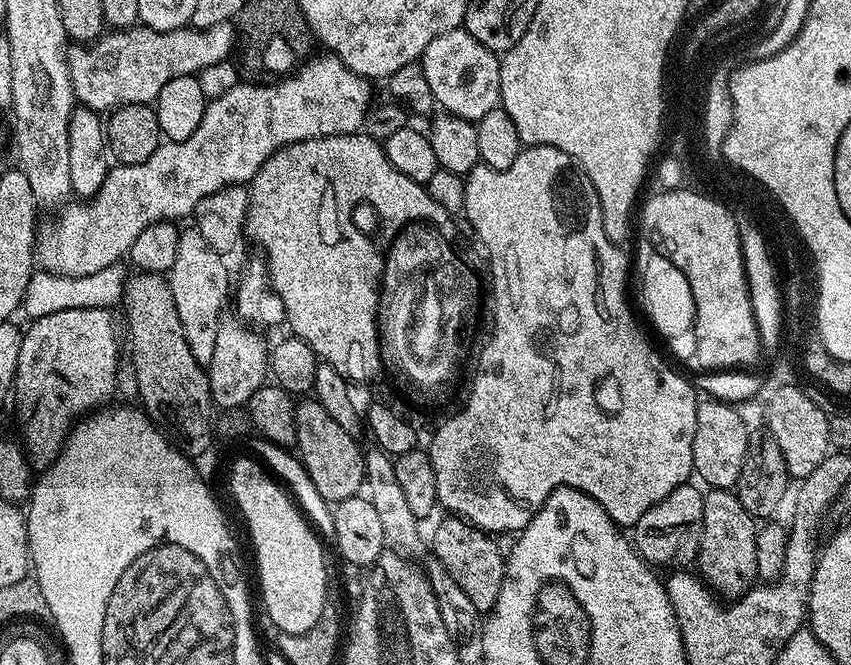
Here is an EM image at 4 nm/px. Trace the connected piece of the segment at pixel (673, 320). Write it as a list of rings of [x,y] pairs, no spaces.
[[[651,254],[640,268],[640,300],[652,328],[664,339],[664,344],[680,360],[691,361],[696,355],[696,307],[690,282],[674,262],[659,254]]]

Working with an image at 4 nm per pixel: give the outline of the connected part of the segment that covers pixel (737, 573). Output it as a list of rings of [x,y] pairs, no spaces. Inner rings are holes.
[[[714,488],[704,492],[702,542],[694,564],[698,569],[700,579],[717,596],[739,598],[757,583],[760,575],[758,554],[754,550],[757,527],[757,517],[750,515],[746,506],[738,502],[735,491]]]

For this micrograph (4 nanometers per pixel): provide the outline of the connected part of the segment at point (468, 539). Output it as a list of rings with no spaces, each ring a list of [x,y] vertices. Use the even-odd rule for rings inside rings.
[[[451,514],[443,517],[445,520],[432,532],[432,546],[430,552],[442,560],[447,573],[450,574],[458,586],[462,588],[466,597],[474,602],[481,614],[491,612],[494,602],[498,602],[498,590],[502,590],[504,581],[505,553],[495,544],[493,537],[480,528],[475,528],[467,520]]]

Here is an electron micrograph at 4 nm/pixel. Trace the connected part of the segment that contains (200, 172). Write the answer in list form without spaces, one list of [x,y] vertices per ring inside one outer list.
[[[331,54],[323,55],[324,56],[313,55],[311,58],[305,59],[303,63],[297,67],[295,72],[275,82],[247,82],[248,84],[237,82],[226,94],[214,98],[213,100],[208,100],[207,103],[205,103],[202,122],[198,124],[198,130],[194,130],[194,134],[190,134],[190,138],[177,140],[175,142],[161,143],[160,148],[154,150],[154,154],[150,154],[150,158],[146,158],[146,162],[138,162],[137,164],[117,163],[115,166],[109,167],[106,182],[102,182],[98,194],[91,197],[90,202],[76,202],[80,204],[72,204],[73,202],[65,203],[58,212],[60,220],[54,221],[45,232],[43,229],[43,231],[39,233],[34,253],[39,267],[45,272],[51,272],[58,276],[94,275],[98,271],[106,269],[111,264],[117,263],[121,258],[127,257],[128,251],[132,249],[134,242],[138,238],[138,234],[142,234],[142,230],[146,230],[151,224],[156,224],[160,220],[180,222],[183,216],[191,217],[193,213],[195,213],[198,202],[202,202],[202,198],[206,198],[218,190],[229,188],[235,184],[247,185],[258,174],[260,167],[262,167],[278,149],[284,148],[287,144],[302,142],[310,138],[322,138],[323,136],[345,136],[351,132],[361,131],[364,127],[364,120],[368,117],[369,111],[374,104],[374,99],[372,100],[373,85],[365,80],[363,76],[354,74],[350,69],[344,67],[344,63],[342,63],[337,56]]]

